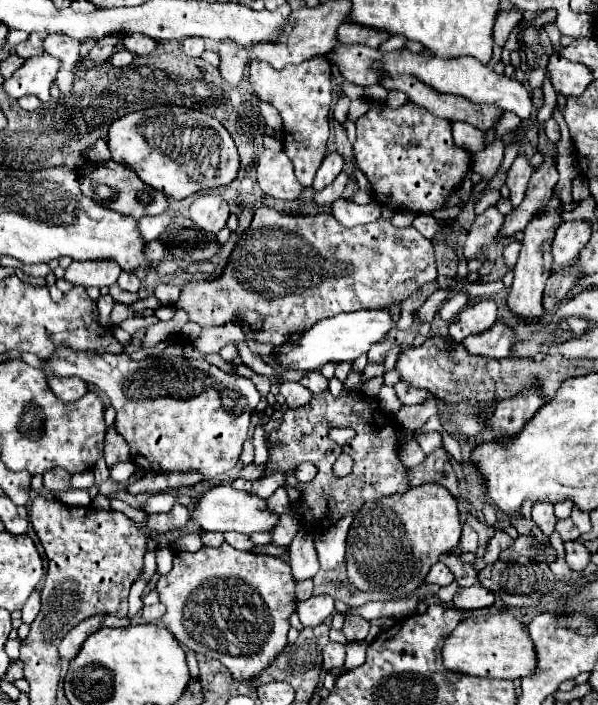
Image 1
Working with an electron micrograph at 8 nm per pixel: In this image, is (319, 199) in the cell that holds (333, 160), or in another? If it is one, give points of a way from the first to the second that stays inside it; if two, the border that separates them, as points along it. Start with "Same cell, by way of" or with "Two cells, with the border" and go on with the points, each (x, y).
Two cells, with the border (317, 192), (322, 191), (323, 189), (325, 189), (325, 187), (328, 187), (343, 172)

